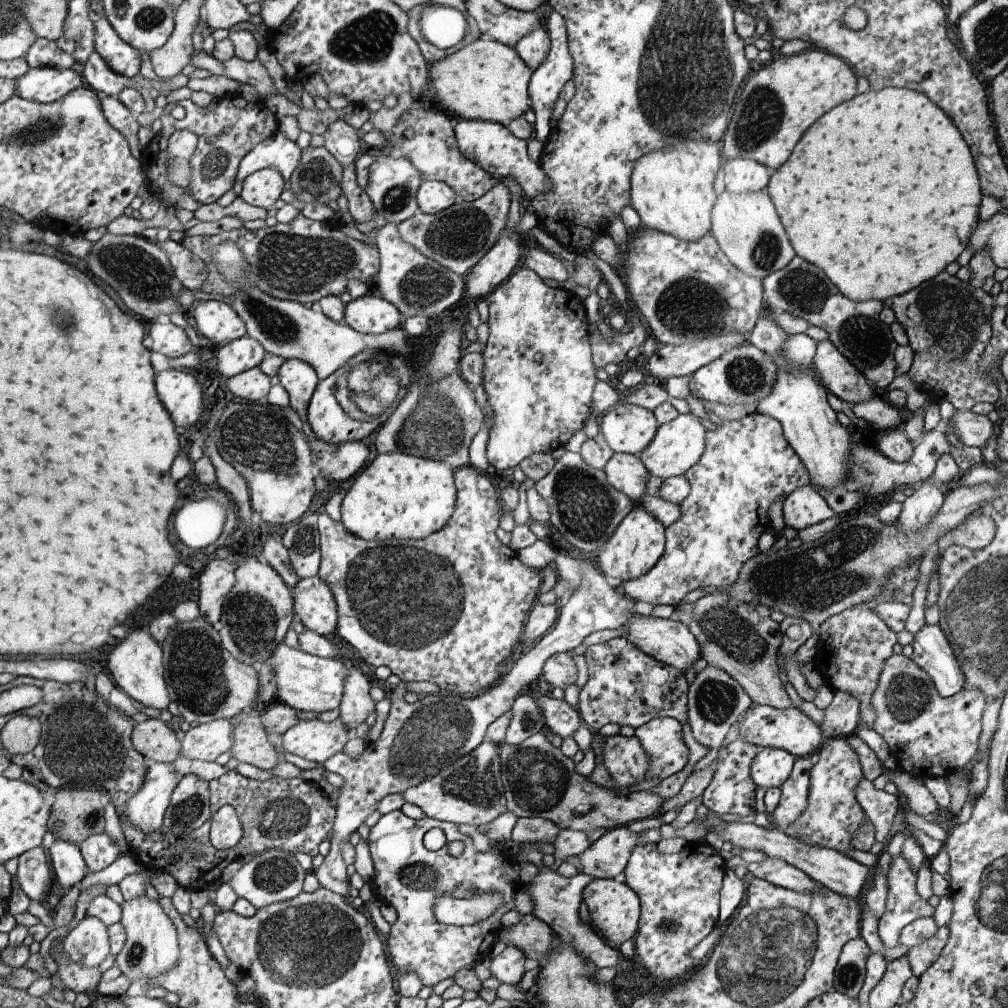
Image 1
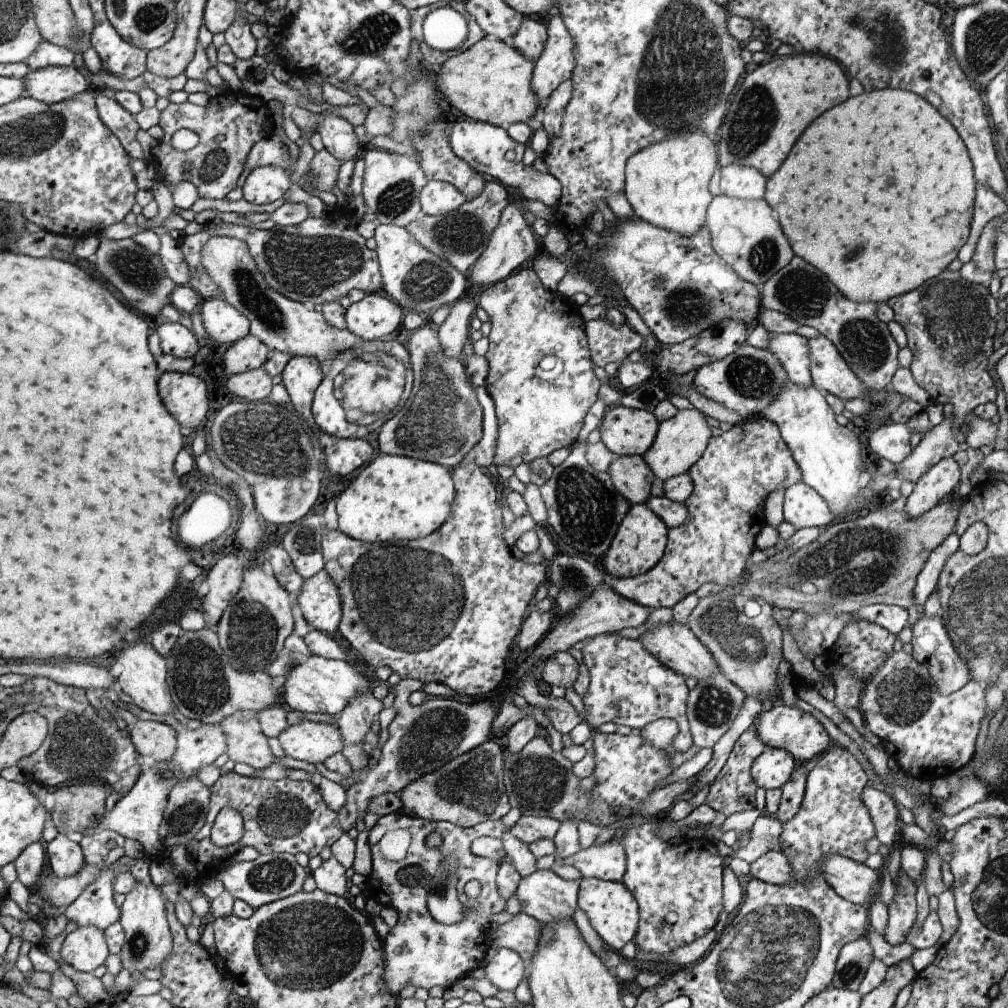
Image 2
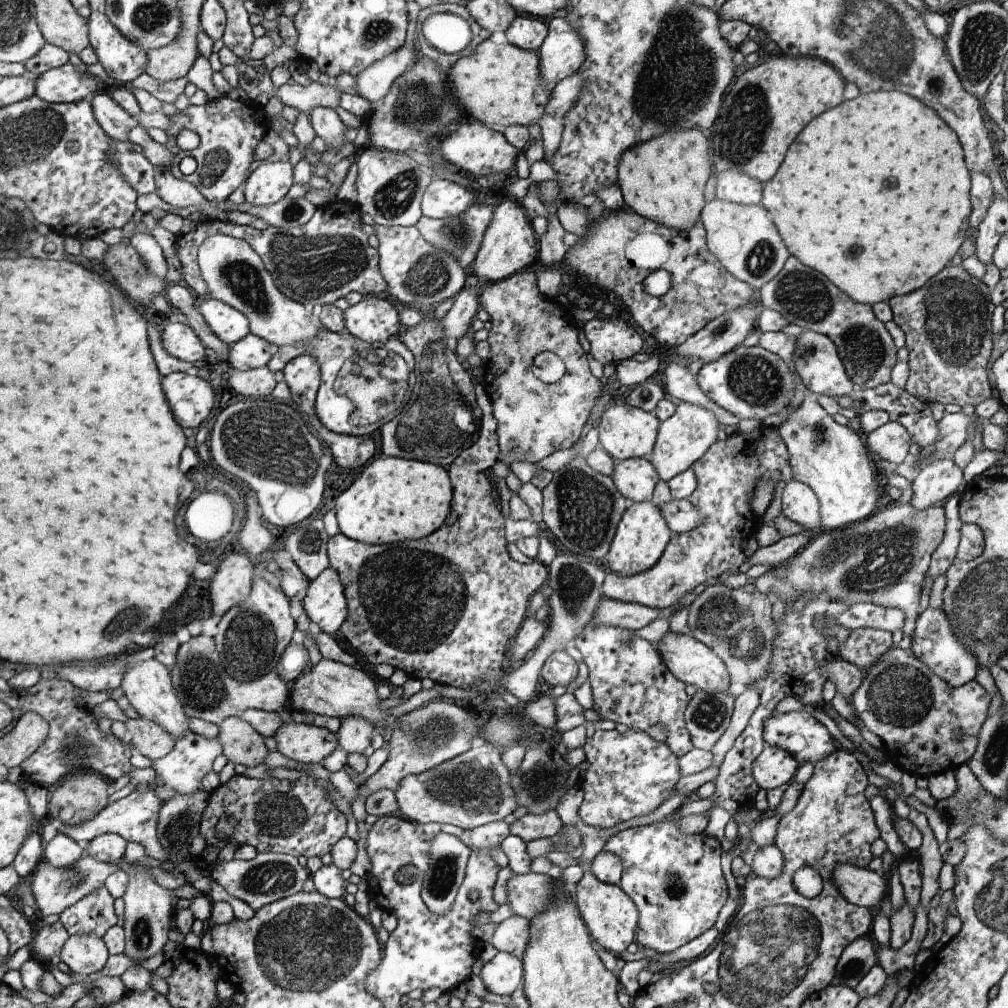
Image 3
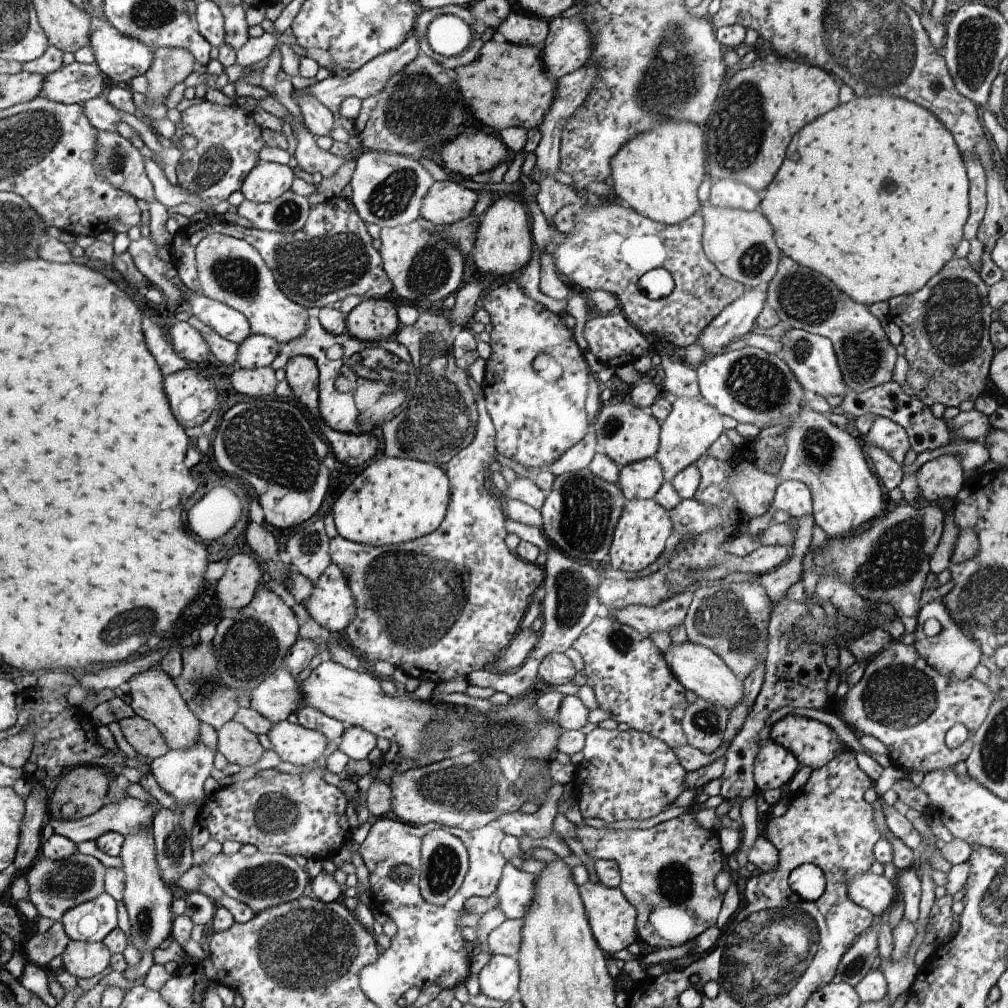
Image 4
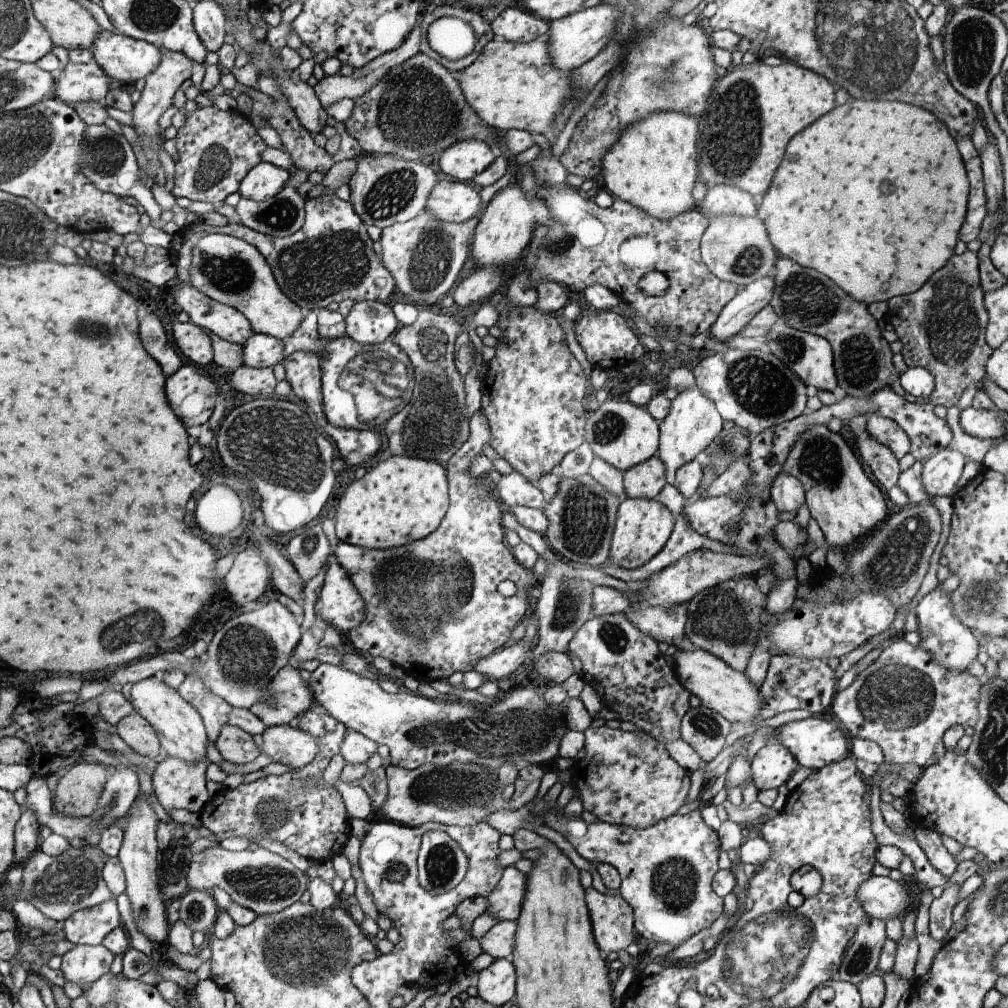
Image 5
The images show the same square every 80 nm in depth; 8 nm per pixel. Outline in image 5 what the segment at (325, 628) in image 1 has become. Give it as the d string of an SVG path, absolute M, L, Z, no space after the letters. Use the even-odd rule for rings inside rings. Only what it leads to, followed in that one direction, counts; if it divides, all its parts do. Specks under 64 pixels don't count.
M331 559L314 605L315 612L338 632L350 632L366 617L366 603L346 568Z

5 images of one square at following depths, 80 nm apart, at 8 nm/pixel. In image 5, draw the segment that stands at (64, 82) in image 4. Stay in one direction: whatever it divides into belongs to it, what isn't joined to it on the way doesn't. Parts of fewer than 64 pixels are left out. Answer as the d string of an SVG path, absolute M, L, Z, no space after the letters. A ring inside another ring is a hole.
M95 60L89 63L70 62L56 73L55 96L74 106L81 102L102 100L112 85L111 78Z

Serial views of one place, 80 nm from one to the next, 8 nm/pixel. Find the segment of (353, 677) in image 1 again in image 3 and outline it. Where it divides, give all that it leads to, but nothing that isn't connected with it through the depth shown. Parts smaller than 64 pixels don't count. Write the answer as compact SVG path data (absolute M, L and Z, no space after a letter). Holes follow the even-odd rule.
M348 715L340 720L341 725L337 732L341 742L340 748L348 754L363 753L370 746L374 734L373 724L360 715Z

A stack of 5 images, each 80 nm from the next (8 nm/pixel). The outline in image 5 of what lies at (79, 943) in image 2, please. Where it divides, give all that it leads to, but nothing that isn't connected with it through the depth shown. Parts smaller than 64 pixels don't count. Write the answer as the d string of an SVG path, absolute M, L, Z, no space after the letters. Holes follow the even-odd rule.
M102 943L99 945L74 945L63 954L61 970L66 980L81 986L97 981L111 967L115 954Z

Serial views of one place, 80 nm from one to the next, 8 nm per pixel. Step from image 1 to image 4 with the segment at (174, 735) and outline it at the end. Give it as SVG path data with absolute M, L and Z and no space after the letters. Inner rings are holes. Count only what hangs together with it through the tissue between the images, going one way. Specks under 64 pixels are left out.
M134 715L127 719L120 719L119 724L125 739L141 757L153 760L169 751L170 747L163 734L155 723L148 719Z

